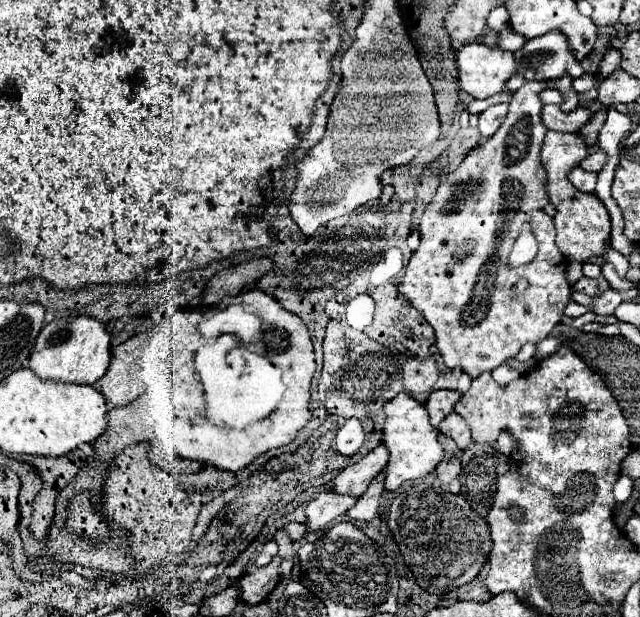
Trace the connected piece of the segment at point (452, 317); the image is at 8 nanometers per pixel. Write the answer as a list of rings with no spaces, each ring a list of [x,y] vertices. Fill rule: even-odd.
[[[522,85],[516,91],[516,99],[510,101],[508,117],[500,125],[500,129],[484,143],[470,149],[464,161],[454,171],[442,177],[434,199],[422,213],[420,247],[410,257],[404,279],[398,287],[398,291],[408,297],[412,307],[418,309],[424,319],[434,327],[436,347],[446,367],[460,367],[470,377],[478,377],[484,371],[496,369],[506,359],[514,357],[524,347],[524,343],[538,343],[548,337],[554,325],[562,319],[564,307],[570,301],[572,287],[564,275],[568,261],[564,261],[564,255],[554,243],[556,231],[552,217],[544,213],[544,207],[548,205],[548,195],[544,189],[546,171],[540,163],[540,147],[546,135],[546,127],[540,119],[542,103],[538,99],[538,93],[542,89],[548,89],[548,85]],[[524,225],[530,225],[536,235],[538,255],[536,259],[532,259],[532,263],[526,263],[524,267],[508,267],[512,243],[516,241],[516,235],[520,235]],[[460,243],[470,245],[464,259],[456,259],[456,249],[460,247]],[[520,277],[528,279],[530,287],[524,295],[514,297],[510,289]]]

